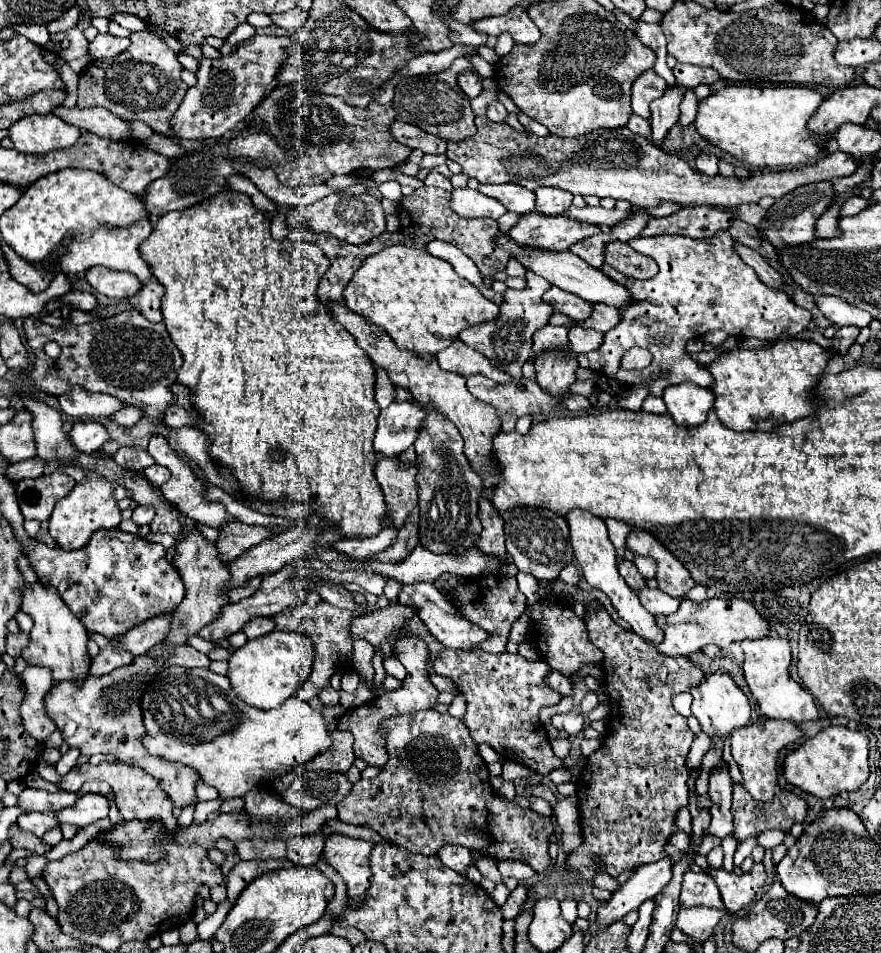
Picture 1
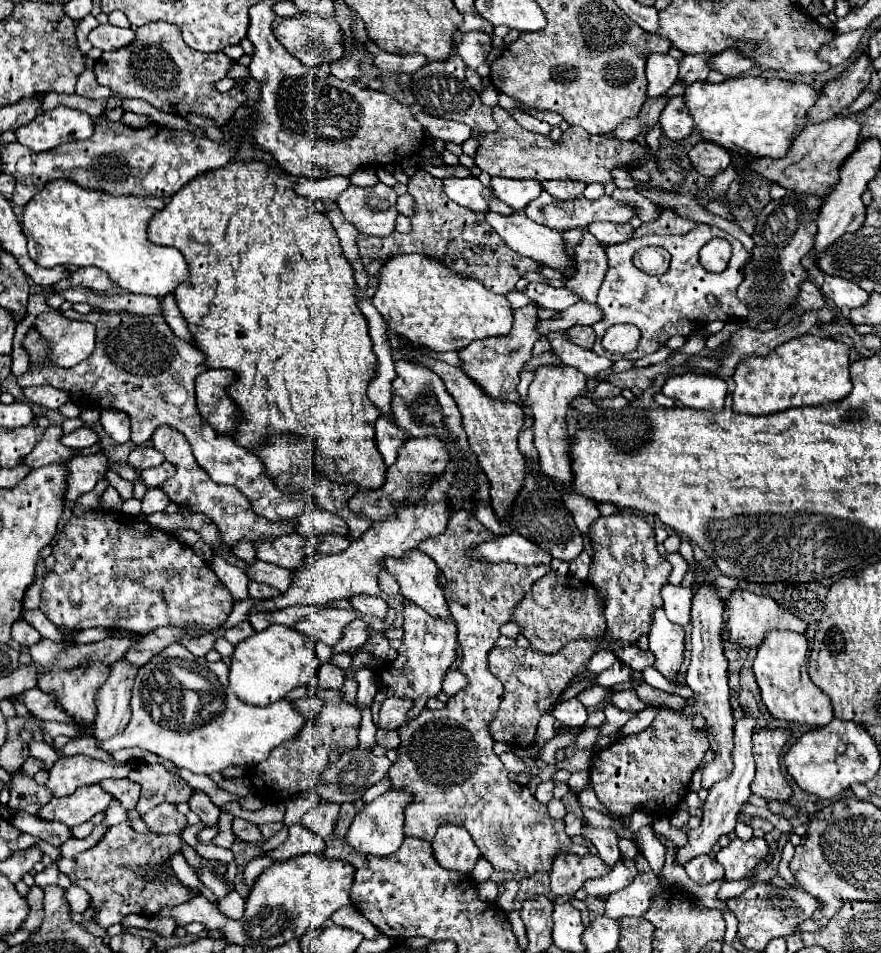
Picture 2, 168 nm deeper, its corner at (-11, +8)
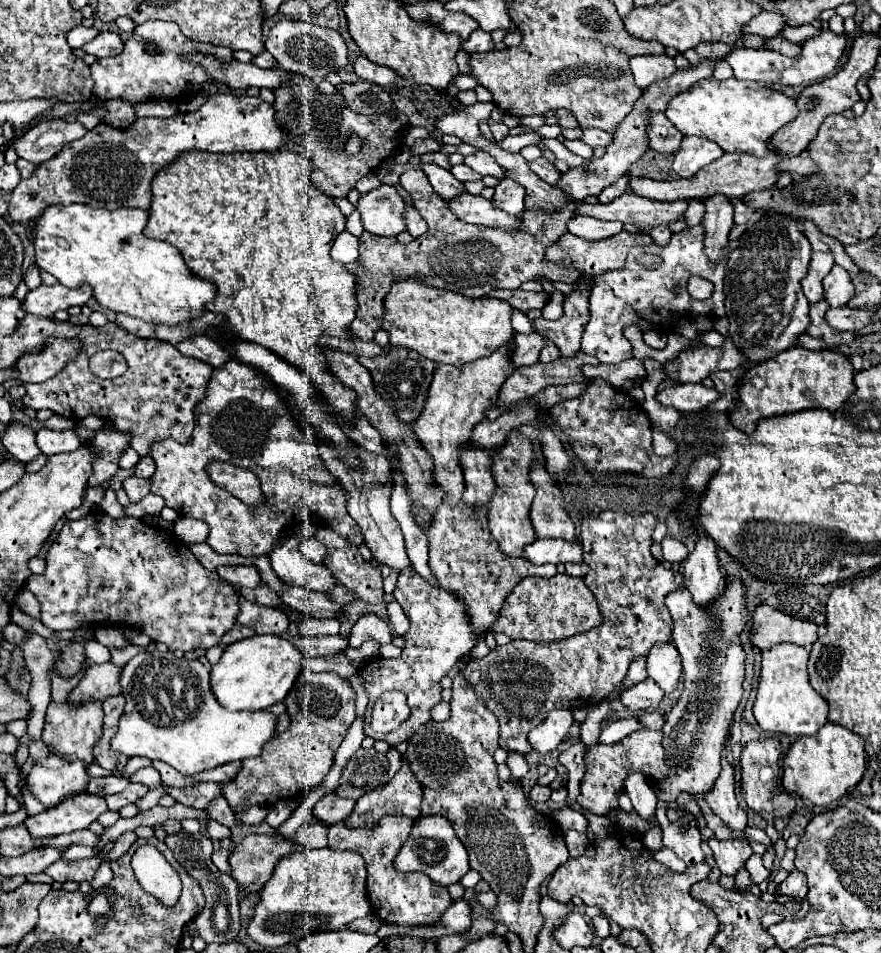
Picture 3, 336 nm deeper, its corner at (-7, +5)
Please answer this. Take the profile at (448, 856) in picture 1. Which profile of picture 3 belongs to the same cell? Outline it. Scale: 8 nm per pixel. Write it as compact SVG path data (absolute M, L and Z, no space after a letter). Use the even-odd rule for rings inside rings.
M422 816L414 822L412 834L416 834L416 838L408 838L392 862L392 866L398 872L422 872L432 882L442 884L442 886L450 886L450 884L458 882L470 870L466 848L462 846L462 842L454 834L454 828L450 826L450 822L446 818ZM408 844L420 844L420 846L408 846Z

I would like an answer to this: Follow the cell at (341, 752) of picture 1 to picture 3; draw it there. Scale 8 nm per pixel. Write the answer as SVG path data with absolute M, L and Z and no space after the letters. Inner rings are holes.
M304 666L284 700L290 716L288 730L274 740L268 740L260 756L242 760L242 770L236 778L220 784L230 808L240 810L244 806L270 806L280 798L306 794L308 788L320 784L332 766L336 748L356 718L354 700L356 692L348 680L334 672L316 674Z

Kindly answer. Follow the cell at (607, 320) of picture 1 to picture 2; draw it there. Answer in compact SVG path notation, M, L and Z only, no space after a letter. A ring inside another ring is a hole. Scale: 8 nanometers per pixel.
M580 301L564 311L560 311L554 319L542 321L540 323L540 331L542 335L548 335L550 331L558 331L558 329L570 329L574 325L594 325L596 321L602 319L602 309L596 303L586 303Z

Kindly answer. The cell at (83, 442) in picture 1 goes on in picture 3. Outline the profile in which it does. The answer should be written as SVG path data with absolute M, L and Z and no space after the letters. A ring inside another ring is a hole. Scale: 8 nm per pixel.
M40 428L36 432L36 444L42 450L42 454L52 456L52 454L62 454L62 452L74 452L82 446L76 430L48 430L48 428Z

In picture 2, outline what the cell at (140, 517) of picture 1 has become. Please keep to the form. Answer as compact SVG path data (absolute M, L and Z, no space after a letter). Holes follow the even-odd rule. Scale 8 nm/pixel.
M154 487L154 489L148 489L142 499L142 513L146 513L146 515L162 513L168 505L170 505L170 499L166 497L166 493L162 493L158 487Z

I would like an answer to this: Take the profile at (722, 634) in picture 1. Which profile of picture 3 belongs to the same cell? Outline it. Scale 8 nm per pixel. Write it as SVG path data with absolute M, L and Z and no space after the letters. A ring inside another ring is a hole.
M760 604L754 610L754 626L752 626L752 644L760 650L772 648L782 642L790 642L796 646L808 646L818 640L818 626L806 620L790 618L768 604Z

